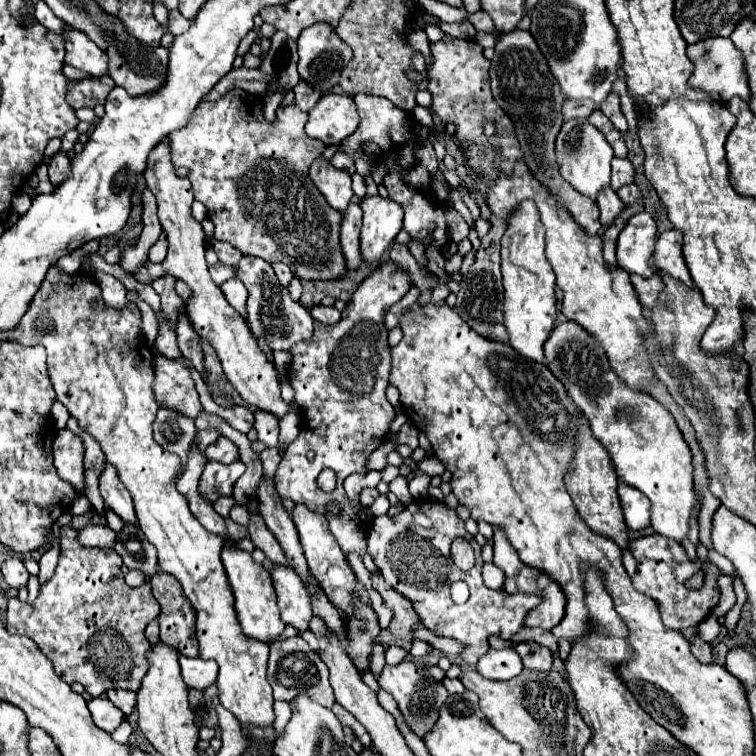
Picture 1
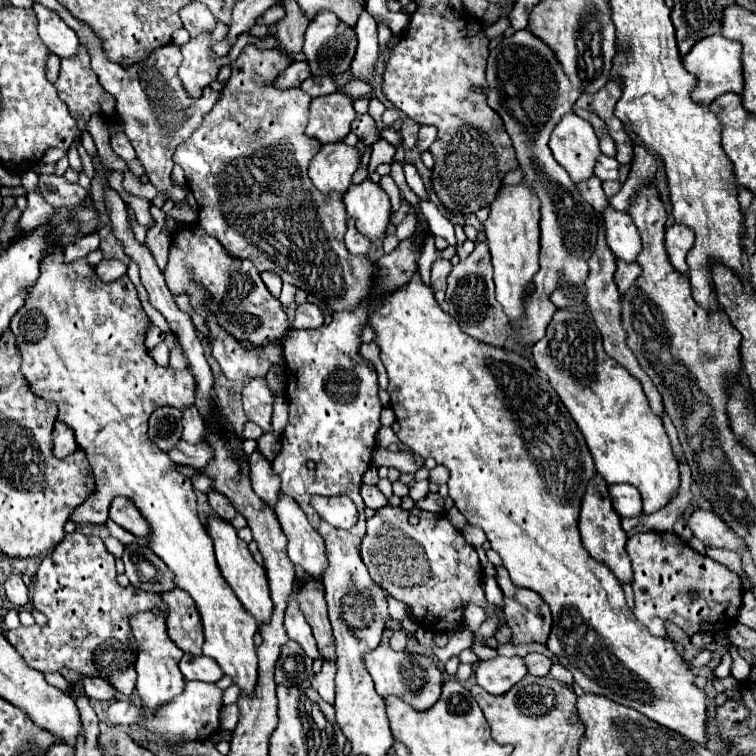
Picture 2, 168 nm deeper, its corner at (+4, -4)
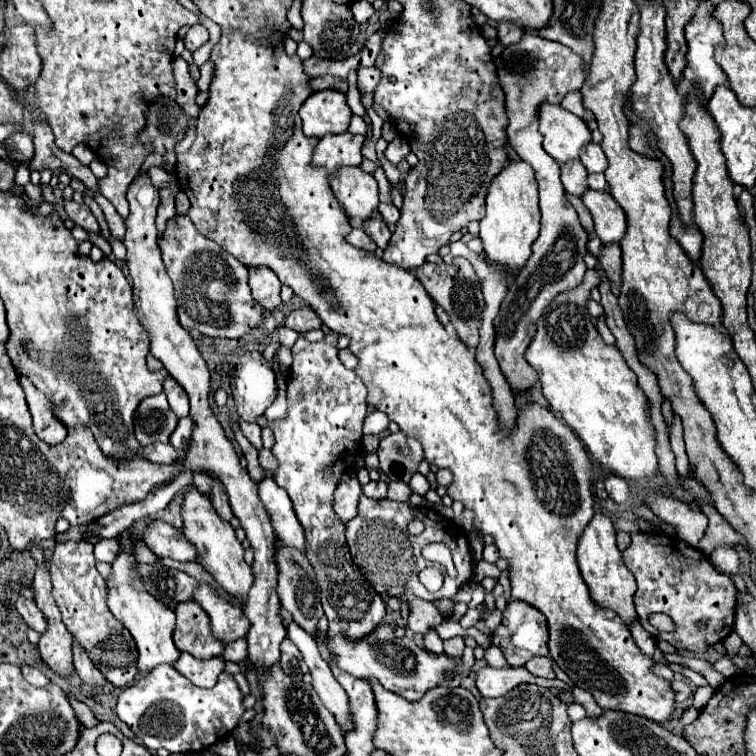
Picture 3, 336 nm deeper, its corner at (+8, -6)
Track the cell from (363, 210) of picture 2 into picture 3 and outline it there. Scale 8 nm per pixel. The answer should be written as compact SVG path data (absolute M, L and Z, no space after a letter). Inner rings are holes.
M342 167L342 171L332 175L330 187L352 223L360 223L376 213L380 203L378 183L374 175L364 173L360 167Z

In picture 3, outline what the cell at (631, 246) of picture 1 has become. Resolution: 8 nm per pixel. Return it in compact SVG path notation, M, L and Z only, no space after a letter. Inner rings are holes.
M586 189L582 195L584 205L590 209L594 219L594 231L600 241L606 243L620 243L626 233L626 215L622 207L612 199L606 191Z

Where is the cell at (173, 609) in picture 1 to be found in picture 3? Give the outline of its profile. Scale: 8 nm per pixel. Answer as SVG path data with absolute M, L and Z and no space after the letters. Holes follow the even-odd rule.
M196 601L178 603L174 643L196 659L218 657L224 651L224 643L218 643L210 631L210 617Z

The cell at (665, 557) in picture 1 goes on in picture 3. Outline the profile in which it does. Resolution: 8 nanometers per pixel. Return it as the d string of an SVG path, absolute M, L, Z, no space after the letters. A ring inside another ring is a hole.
M632 533L632 543L622 553L622 559L638 583L634 603L640 623L658 641L666 641L678 651L704 653L710 645L724 641L734 631L736 587L728 575L712 567L702 551L664 533ZM652 613L666 613L676 623L678 631L660 633L654 629L648 621ZM702 619L706 619L708 625L698 629L696 623Z

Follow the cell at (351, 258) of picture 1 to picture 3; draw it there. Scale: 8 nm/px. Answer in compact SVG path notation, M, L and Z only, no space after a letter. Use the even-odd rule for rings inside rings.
M352 229L352 233L346 239L354 247L360 247L360 249L366 249L366 251L376 251L376 243L362 229Z

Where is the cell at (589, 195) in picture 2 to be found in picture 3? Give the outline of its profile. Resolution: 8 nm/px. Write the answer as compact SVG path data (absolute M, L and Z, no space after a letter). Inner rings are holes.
M580 161L560 165L560 177L562 177L564 189L566 189L570 195L582 197L582 193L584 193L586 187L588 187L588 181L586 181L588 173L586 173L586 169L584 169L584 165L582 165Z

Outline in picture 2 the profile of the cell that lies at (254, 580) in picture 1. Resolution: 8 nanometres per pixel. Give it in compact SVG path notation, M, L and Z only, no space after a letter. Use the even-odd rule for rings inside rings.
M210 517L208 521L208 533L214 541L214 551L216 551L216 561L218 567L226 579L226 583L232 587L232 591L236 593L236 597L240 599L240 603L244 605L244 609L256 619L258 627L266 625L272 617L274 605L270 599L270 591L268 591L268 579L266 579L266 571L262 565L258 565L252 557L252 553L248 551L248 545L236 535L236 529L228 523L222 521L218 517Z

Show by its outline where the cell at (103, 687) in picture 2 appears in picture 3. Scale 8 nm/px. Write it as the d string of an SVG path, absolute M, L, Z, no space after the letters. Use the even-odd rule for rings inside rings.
M76 639L72 641L72 653L74 653L74 667L76 667L78 675L82 677L82 681L88 683L88 685L92 685L92 687L102 687L106 683L106 679L96 669L96 665L90 661L90 657L86 655L86 651L76 643Z

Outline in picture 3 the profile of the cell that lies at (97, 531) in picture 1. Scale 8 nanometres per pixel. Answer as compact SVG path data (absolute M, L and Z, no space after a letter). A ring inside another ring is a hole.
M138 541L136 545L138 545L138 547L136 547L136 555L138 555L138 557L136 557L136 559L138 559L140 563L156 563L156 561L158 561L158 557L156 557L144 543Z

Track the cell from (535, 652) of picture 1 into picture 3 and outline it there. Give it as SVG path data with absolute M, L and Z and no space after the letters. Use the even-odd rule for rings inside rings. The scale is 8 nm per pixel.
M534 657L526 663L526 669L536 675L536 677L544 677L544 679L556 679L556 673L552 669L552 659L550 657Z

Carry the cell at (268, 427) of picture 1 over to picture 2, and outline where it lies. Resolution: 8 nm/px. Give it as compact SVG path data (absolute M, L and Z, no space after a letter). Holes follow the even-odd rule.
M252 379L242 391L244 413L250 421L262 427L264 433L272 431L272 403L274 395L268 391L264 379Z

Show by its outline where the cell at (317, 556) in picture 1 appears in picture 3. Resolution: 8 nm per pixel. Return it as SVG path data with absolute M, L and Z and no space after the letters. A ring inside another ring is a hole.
M268 475L258 485L258 495L270 515L270 523L274 527L276 537L286 545L304 551L304 529L294 515L292 501L290 501L288 493L282 487L278 487L272 481L272 477Z

